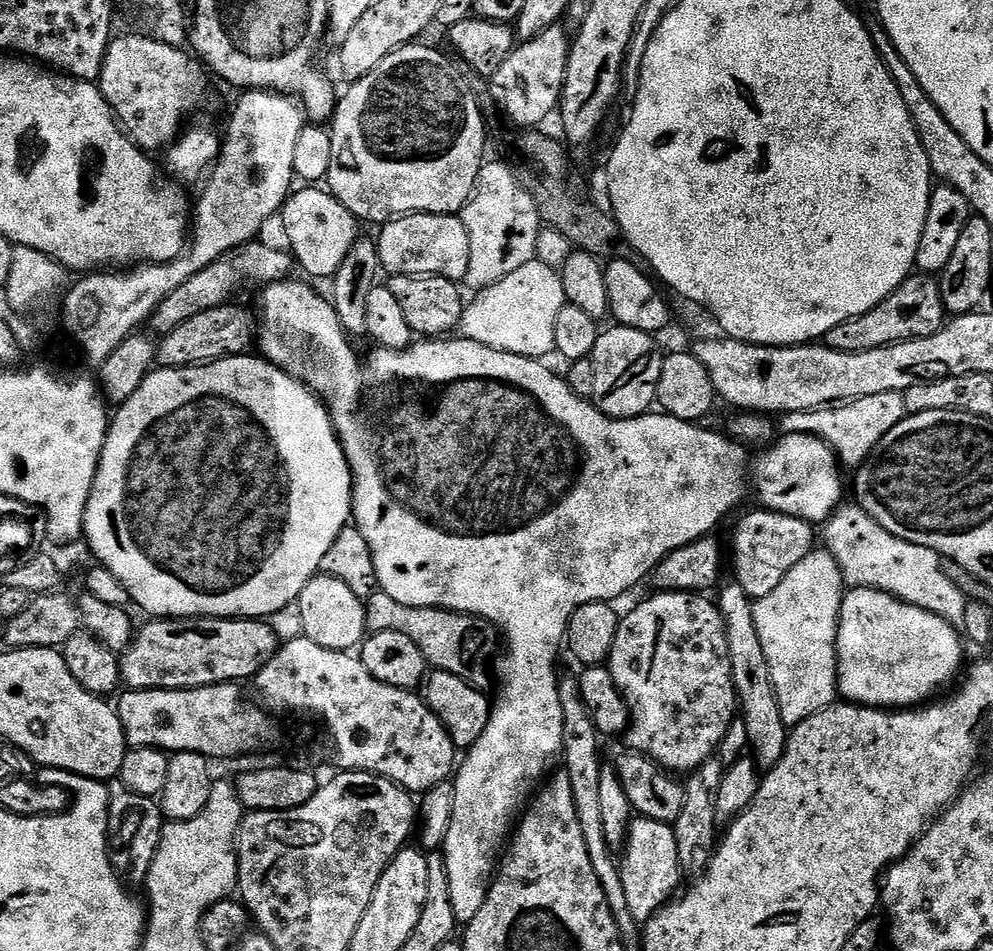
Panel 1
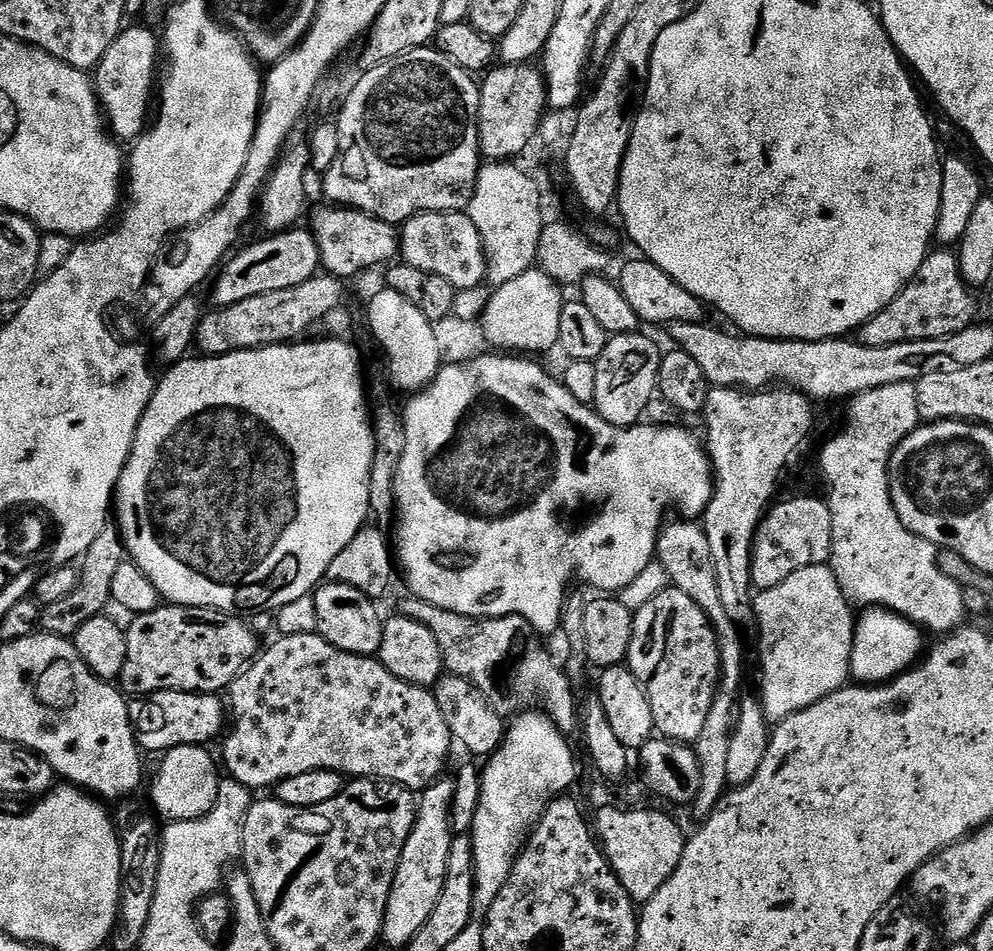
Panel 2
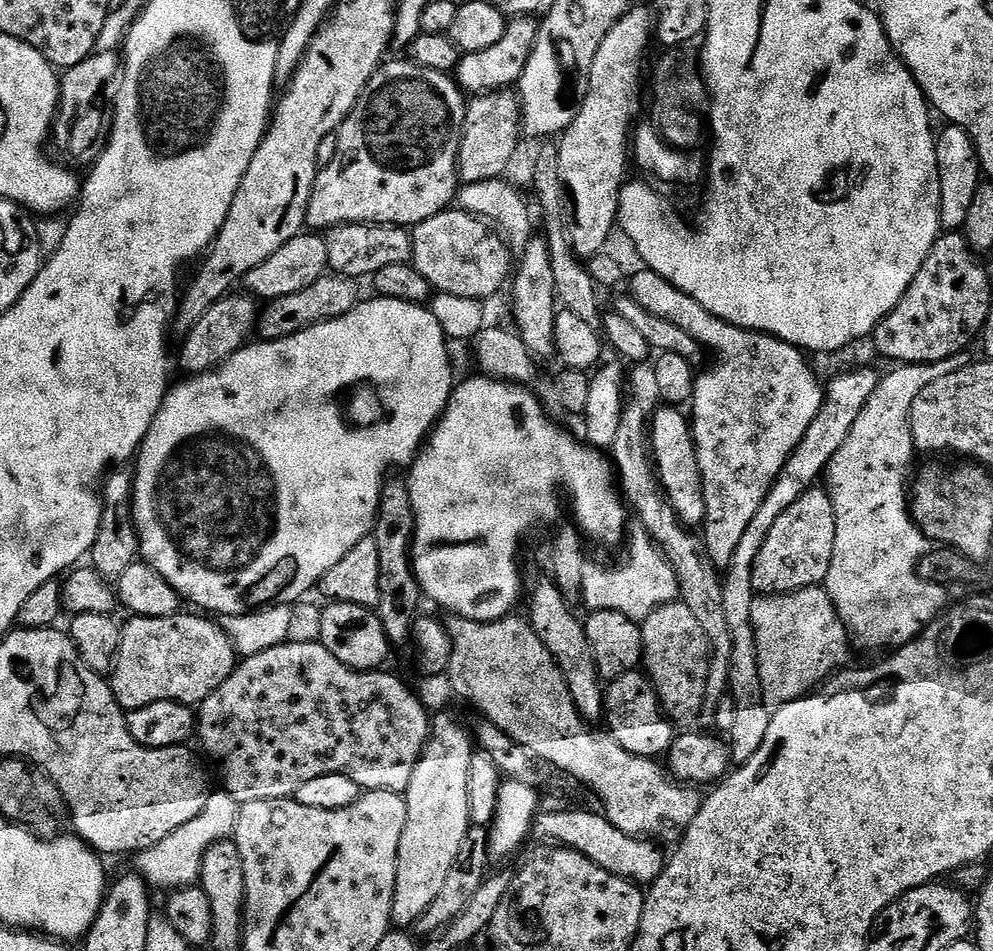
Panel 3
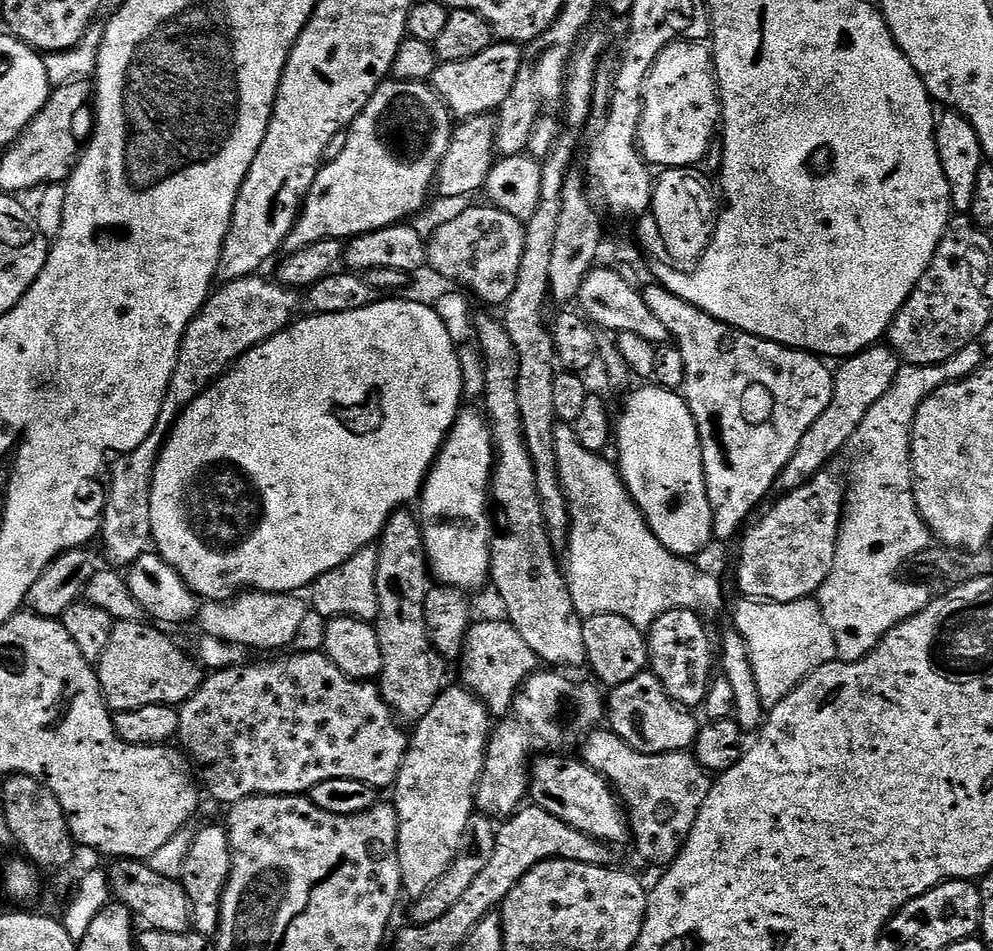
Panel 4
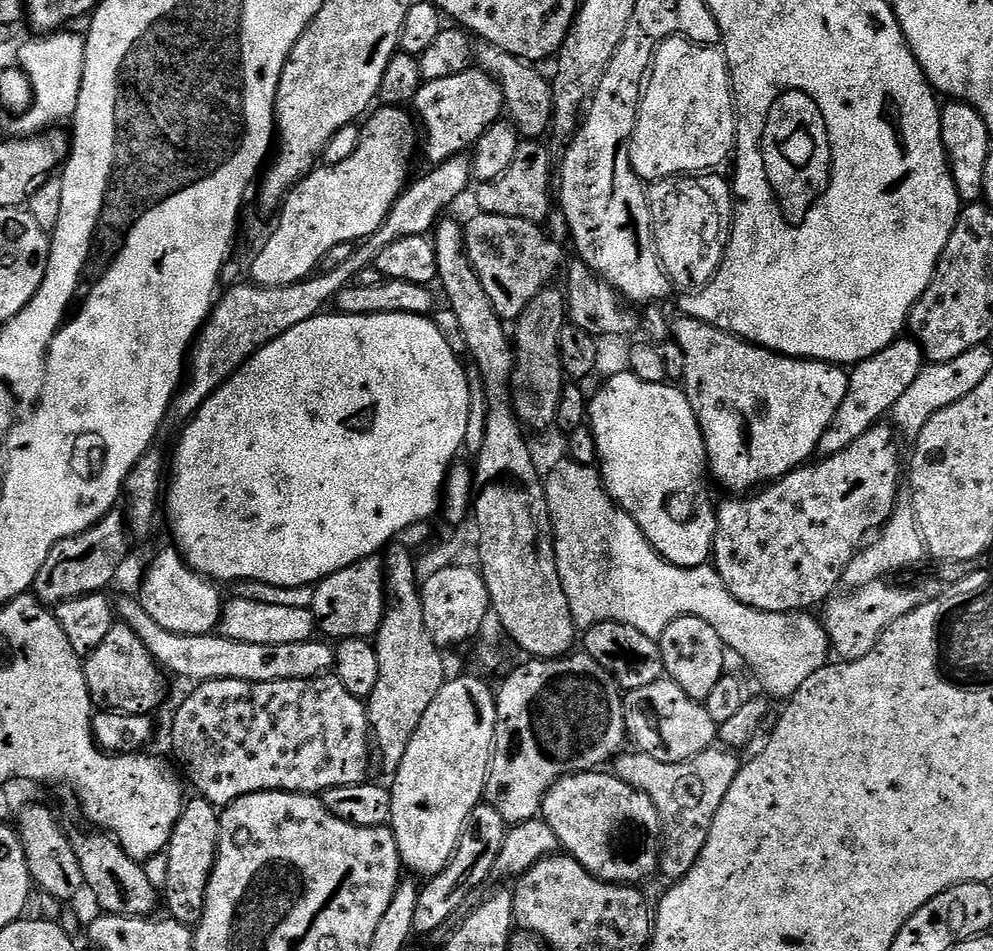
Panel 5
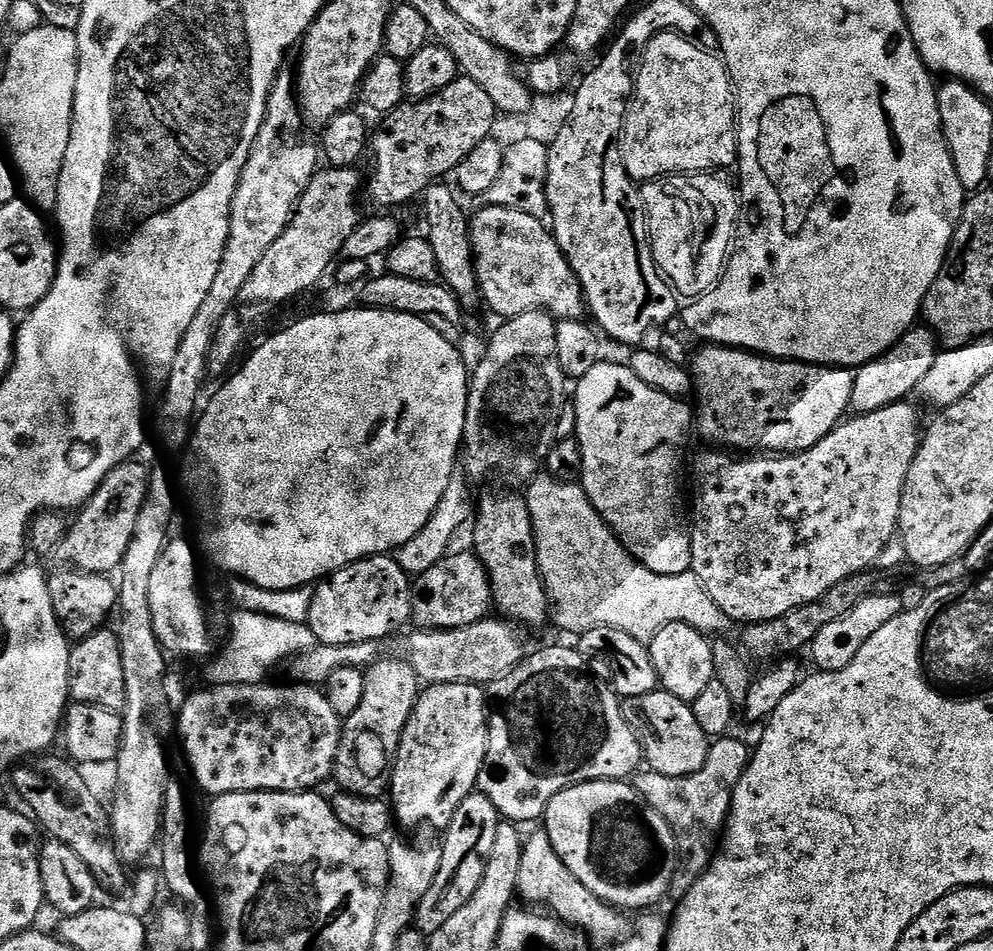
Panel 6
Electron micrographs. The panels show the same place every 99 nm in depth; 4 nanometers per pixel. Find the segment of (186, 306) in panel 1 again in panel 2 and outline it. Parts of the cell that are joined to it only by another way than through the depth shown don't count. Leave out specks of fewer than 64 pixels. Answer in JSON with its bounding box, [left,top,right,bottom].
[212,226,321,309]

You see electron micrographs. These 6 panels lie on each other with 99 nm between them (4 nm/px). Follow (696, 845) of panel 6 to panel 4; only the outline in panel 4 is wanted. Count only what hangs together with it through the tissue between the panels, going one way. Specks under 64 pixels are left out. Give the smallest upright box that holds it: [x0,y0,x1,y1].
[583,730,714,870]

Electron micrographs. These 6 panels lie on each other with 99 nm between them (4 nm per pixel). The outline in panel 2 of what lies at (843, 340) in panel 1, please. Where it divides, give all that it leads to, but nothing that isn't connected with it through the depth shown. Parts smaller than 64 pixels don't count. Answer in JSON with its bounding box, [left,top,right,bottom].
[859,250,976,348]

